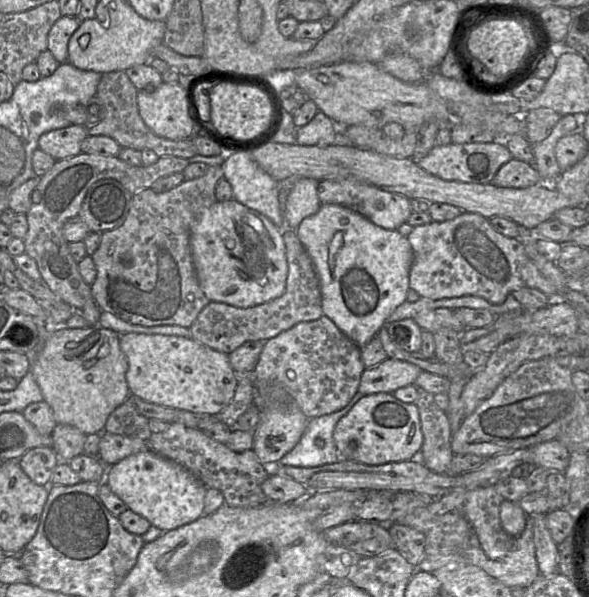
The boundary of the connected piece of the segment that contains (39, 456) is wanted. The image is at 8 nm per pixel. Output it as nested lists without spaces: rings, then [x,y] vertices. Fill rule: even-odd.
[[[50,447],[32,448],[18,459],[24,473],[41,486],[51,484],[52,472],[59,462],[59,457]]]

